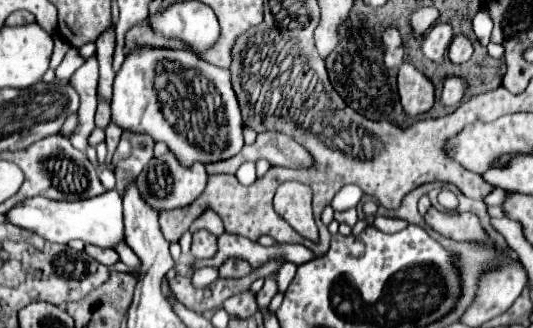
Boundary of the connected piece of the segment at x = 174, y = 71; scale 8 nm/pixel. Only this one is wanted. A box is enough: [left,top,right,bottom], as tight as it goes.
[112,46,244,166]

